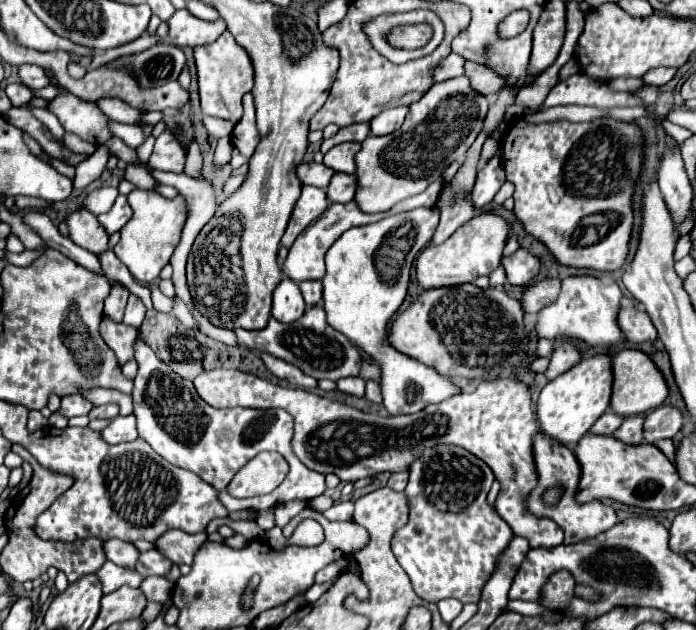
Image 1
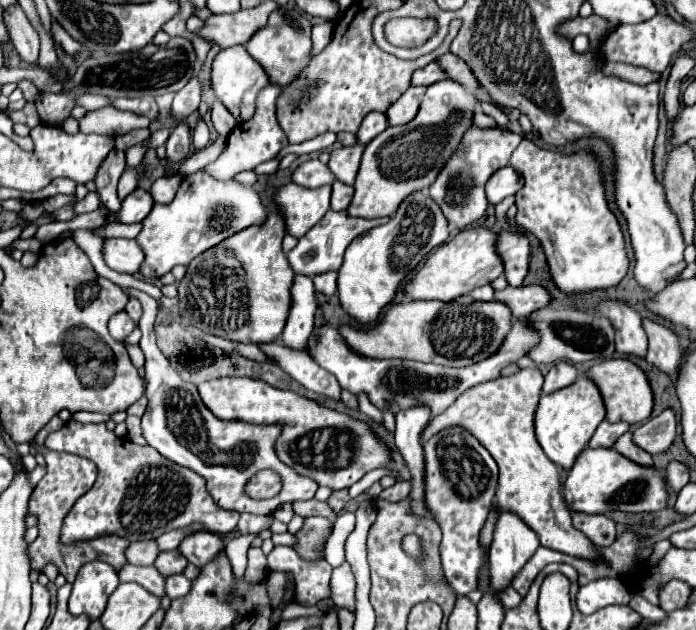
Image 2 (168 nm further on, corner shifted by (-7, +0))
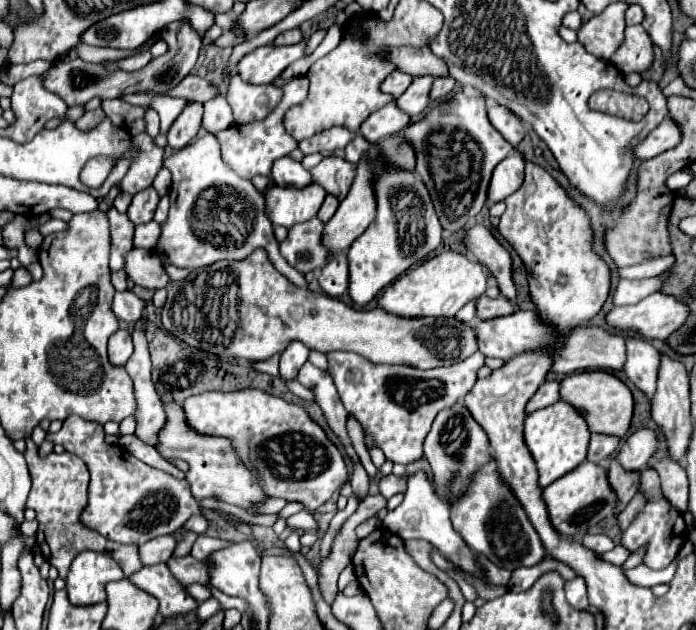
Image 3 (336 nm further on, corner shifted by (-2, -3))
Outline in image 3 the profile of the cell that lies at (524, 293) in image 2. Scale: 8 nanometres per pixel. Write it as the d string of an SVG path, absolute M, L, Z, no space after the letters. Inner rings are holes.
M481 295L479 303L477 303L477 317L481 321L487 321L487 319L511 315L511 313L515 313L515 309L519 309L519 305L503 295L499 295L497 299L489 299L487 295Z

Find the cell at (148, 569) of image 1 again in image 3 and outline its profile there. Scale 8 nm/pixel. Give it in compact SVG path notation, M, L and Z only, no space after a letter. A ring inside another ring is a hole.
M191 555L171 557L167 561L167 567L175 575L175 579L183 585L191 585L191 583L203 583L205 585L207 583L207 571Z

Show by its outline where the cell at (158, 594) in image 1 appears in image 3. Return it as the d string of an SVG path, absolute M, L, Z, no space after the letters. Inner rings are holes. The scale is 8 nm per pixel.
M193 583L193 585L187 585L185 587L185 591L197 601L197 603L203 603L205 599L209 599L211 597L211 593L209 593L209 589L205 587L205 585L199 585L199 583Z

